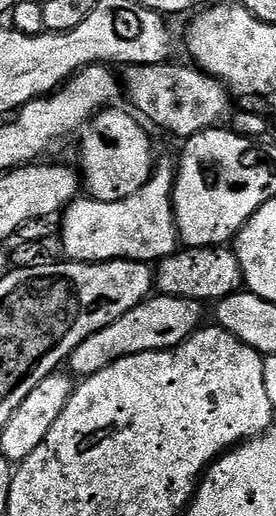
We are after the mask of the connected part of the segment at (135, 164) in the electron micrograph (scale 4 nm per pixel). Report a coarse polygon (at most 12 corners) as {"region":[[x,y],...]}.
{"region":[[127,110],[82,132],[82,187],[103,203],[138,193],[152,143]]}

